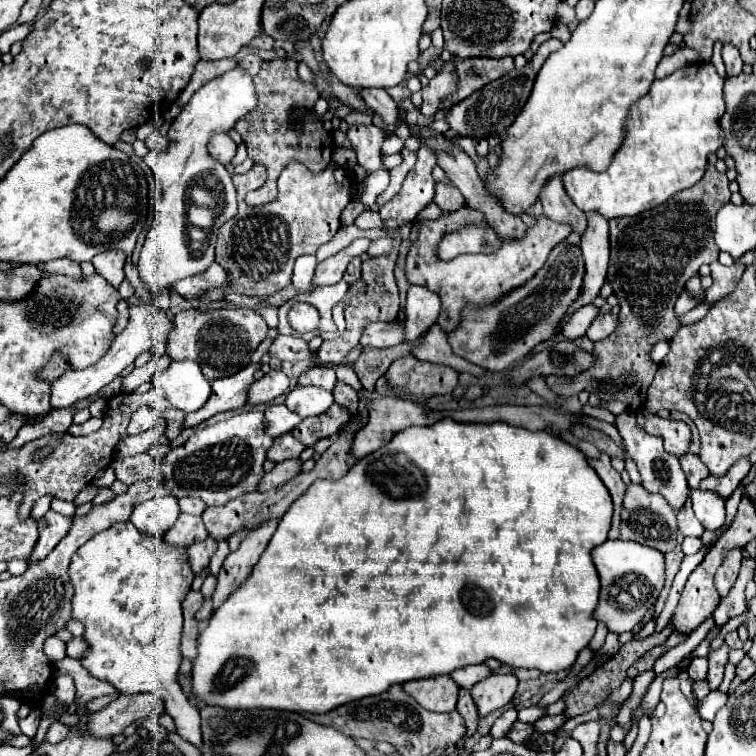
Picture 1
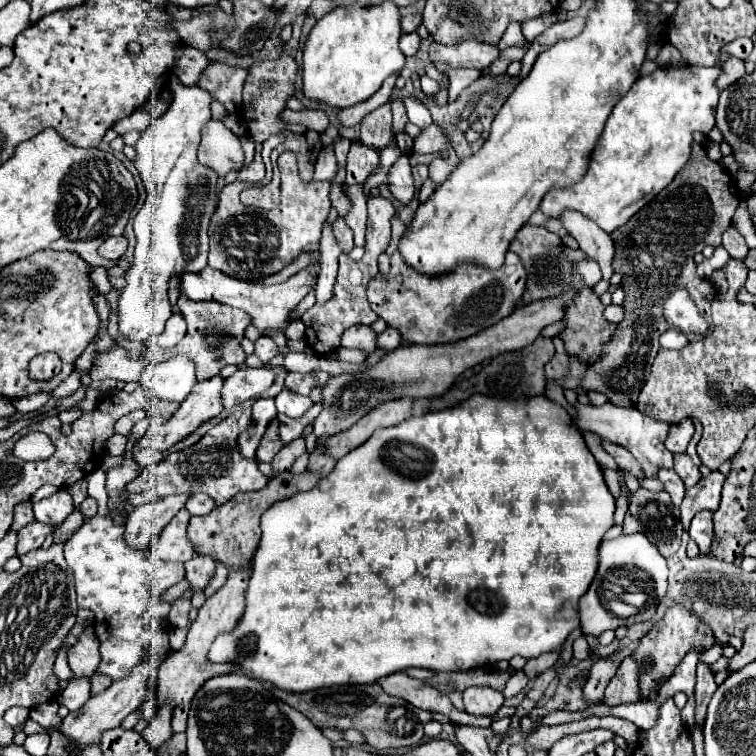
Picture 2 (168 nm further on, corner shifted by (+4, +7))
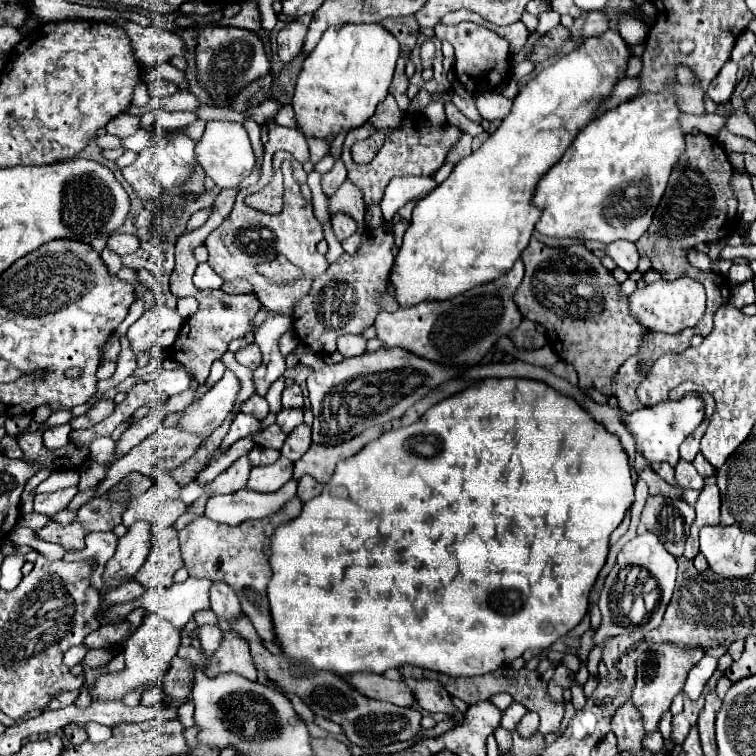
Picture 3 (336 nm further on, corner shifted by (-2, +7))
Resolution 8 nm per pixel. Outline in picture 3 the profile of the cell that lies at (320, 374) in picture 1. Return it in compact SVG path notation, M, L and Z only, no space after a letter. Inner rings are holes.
M290 385L284 389L282 393L282 407L296 407L296 409L302 409L304 407L304 397L302 397L302 389L300 385Z

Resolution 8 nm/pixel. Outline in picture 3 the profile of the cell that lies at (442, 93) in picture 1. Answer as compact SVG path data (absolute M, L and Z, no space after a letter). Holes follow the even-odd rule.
M458 23L458 25L436 25L436 37L440 41L450 41L454 47L456 63L454 73L460 85L476 95L486 91L496 91L502 83L510 79L510 45L506 39L498 37L494 31L476 25L476 23Z

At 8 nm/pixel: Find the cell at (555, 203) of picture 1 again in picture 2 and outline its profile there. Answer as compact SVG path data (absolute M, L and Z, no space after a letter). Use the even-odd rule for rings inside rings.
M564 211L560 215L560 223L566 227L566 231L578 241L580 249L590 255L592 259L598 259L602 267L603 279L610 279L610 259L614 257L614 243L606 231L602 231L592 219L584 217L580 211Z

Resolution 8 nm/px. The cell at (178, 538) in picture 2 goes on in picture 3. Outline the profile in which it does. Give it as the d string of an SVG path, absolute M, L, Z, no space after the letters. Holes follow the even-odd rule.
M168 527L156 533L146 563L134 575L134 579L144 587L170 587L172 575L184 565L180 549L178 549L178 533Z

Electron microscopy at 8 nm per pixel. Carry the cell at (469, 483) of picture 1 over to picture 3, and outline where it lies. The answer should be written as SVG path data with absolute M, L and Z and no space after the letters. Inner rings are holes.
M504 377L504 379L482 379L462 391L458 391L456 395L442 399L440 403L432 405L426 415L422 415L422 419L418 419L416 423L408 425L408 427L400 427L394 431L388 431L384 435L380 435L376 441L368 443L368 447L364 447L360 453L356 453L352 459L340 461L330 483L324 485L324 491L306 501L302 507L302 513L292 521L286 523L282 527L276 529L276 533L272 535L272 545L270 545L270 565L272 565L272 579L268 583L268 599L270 599L270 609L272 609L272 619L274 619L274 631L278 637L278 643L282 647L282 651L286 653L288 659L294 661L294 657L298 659L298 669L296 675L302 675L304 671L308 671L308 663L310 669L316 671L336 671L340 675L348 675L348 673L358 673L358 671L368 671L368 673L384 673L390 667L400 667L400 665L416 665L416 667L426 667L438 673L446 673L446 675L460 675L460 677L474 677L474 675L484 675L484 673L492 673L498 667L504 667L508 663L512 663L514 659L522 657L522 653L526 649L540 649L540 647L550 647L554 641L558 641L560 637L564 637L568 631L572 631L582 617L586 615L586 607L588 607L588 593L594 587L594 581L600 573L600 569L606 563L606 555L608 555L608 539L610 533L622 523L626 511L632 507L634 503L635 484L630 475L630 463L628 463L628 455L620 443L620 439L610 433L602 423L594 421L592 415L582 409L578 405L576 399L560 393L558 389L552 389L550 385L546 385L544 381L534 381L534 379L514 379L514 377Z

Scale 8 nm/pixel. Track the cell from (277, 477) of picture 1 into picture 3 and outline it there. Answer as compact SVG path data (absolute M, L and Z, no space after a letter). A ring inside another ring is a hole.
M302 423L296 427L296 431L292 431L282 447L282 455L288 457L290 461L298 461L310 447L310 425Z

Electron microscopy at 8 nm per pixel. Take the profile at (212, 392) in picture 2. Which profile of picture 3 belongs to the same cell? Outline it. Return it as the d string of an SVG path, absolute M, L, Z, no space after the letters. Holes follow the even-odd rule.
M176 425L174 427L162 427L158 431L154 431L152 435L148 435L140 445L136 445L128 455L120 457L110 469L108 469L108 475L98 483L96 487L96 493L94 497L98 495L104 495L110 487L114 487L116 483L120 483L126 475L130 473L142 473L150 479L160 479L162 475L168 475L172 469L184 465L184 461L188 461L194 451L196 451L196 443L200 443L200 439L192 439L192 435L184 435L184 431L176 431Z

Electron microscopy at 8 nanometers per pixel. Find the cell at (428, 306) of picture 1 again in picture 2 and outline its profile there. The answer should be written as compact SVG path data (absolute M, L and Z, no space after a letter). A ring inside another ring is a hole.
M388 327L384 333L380 333L378 335L378 347L384 347L384 349L394 349L394 347L398 347L400 341L402 339L402 335L400 335L400 331L398 329L394 329L394 327Z

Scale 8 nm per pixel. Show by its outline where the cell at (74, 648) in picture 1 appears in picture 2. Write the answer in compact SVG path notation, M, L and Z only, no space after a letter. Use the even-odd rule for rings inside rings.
M86 625L84 633L78 637L78 643L68 649L68 663L74 677L86 677L96 671L100 663L100 651L92 625Z

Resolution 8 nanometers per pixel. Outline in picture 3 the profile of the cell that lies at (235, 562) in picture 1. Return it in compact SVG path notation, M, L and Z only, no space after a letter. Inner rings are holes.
M224 633L224 641L214 653L214 659L206 671L208 677L218 677L224 673L238 673L250 681L256 681L256 669L250 657L248 643L236 633Z

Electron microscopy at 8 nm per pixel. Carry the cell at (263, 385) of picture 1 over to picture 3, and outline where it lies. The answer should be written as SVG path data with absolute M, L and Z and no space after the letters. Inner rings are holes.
M226 371L224 377L208 393L204 393L190 407L186 407L186 411L178 419L178 425L184 431L196 433L206 441L210 433L220 427L232 411L238 389L238 379L234 377L234 373Z

